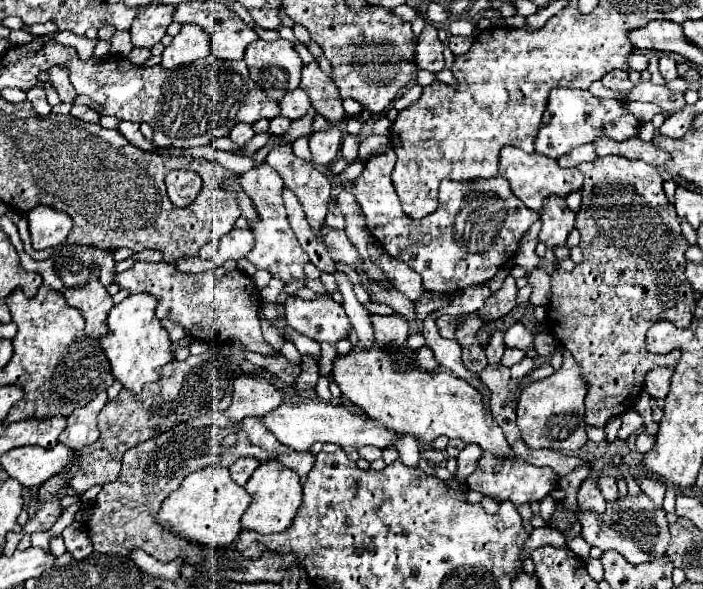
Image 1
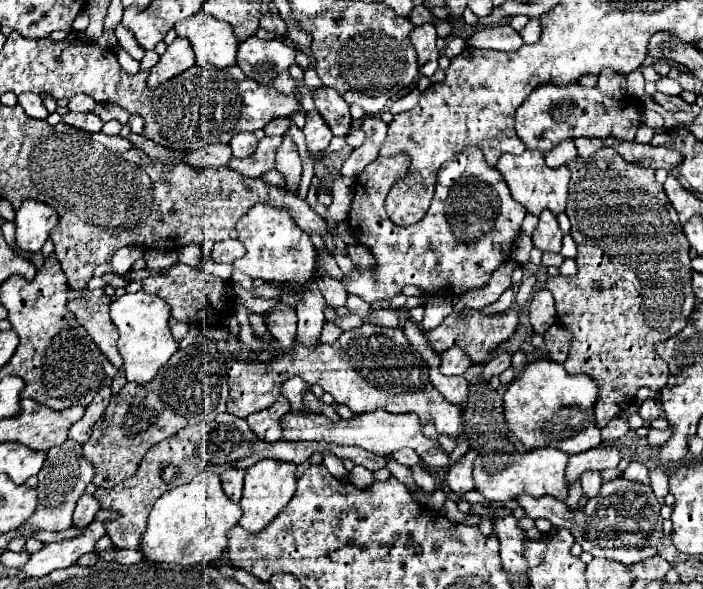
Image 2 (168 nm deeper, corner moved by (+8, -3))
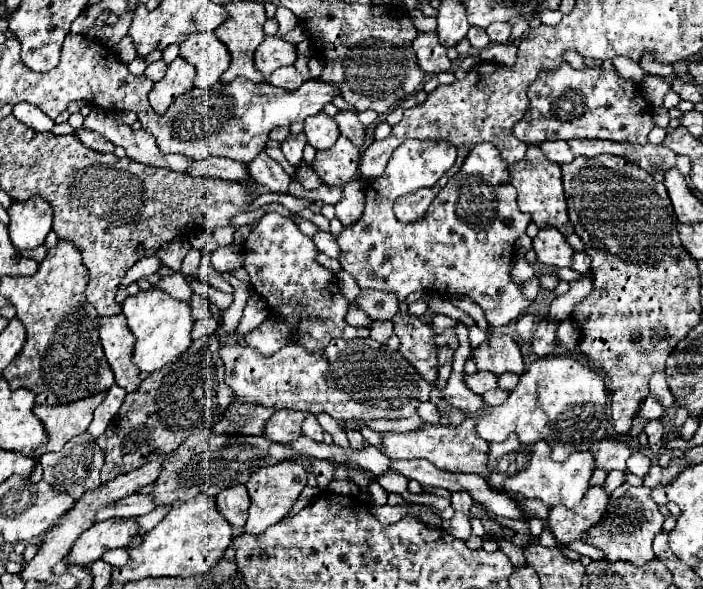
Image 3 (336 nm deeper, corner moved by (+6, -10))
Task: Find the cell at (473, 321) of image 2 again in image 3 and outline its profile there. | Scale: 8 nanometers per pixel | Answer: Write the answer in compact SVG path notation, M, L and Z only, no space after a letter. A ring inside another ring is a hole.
M488 336L478 348L472 350L470 358L476 362L478 370L488 370L494 374L524 372L520 346L512 336Z

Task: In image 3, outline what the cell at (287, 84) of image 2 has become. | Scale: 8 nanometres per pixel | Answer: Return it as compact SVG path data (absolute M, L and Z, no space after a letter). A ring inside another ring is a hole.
M294 66L290 68L280 68L272 74L270 84L278 86L278 88L286 88L286 90L296 90L302 84L302 76L296 72Z

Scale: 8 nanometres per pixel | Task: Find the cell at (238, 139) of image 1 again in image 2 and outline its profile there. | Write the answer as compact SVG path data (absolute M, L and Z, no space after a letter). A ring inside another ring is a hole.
M238 133L230 141L234 157L250 157L256 151L256 145L258 145L258 139L254 133Z

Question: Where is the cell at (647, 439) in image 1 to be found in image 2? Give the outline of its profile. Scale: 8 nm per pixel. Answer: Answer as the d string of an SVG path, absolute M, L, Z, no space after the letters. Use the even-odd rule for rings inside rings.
M670 428L666 429L666 431L650 429L650 433L648 433L648 441L650 441L652 447L662 447L662 443L666 443L670 435L672 435L672 429Z

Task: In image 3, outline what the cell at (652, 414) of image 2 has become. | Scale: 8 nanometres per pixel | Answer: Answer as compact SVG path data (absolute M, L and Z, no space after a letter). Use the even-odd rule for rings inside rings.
M650 420L644 424L644 430L648 434L648 444L650 448L658 454L664 448L664 426L660 420Z

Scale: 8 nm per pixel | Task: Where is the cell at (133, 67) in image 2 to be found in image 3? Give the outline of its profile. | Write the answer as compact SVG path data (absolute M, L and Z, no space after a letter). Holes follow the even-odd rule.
M124 36L118 46L116 46L116 56L120 58L120 62L124 64L130 64L138 54L136 54L136 48L134 48L134 42L130 36Z

